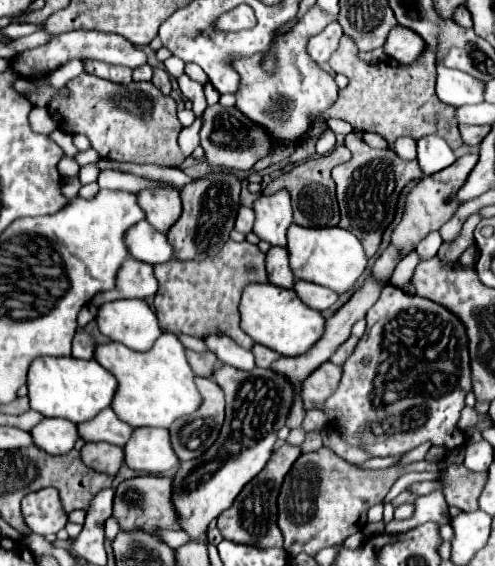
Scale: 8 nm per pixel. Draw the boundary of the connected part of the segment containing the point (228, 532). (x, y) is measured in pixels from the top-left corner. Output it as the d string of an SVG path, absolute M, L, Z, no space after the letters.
M290 443L280 445L270 455L266 467L242 489L234 505L226 509L224 513L220 513L218 529L224 539L254 545L254 547L282 547L282 533L278 531L278 525L276 525L276 497L278 497L282 479L286 477L286 473L290 471L298 455L300 455L300 447L290 445Z

